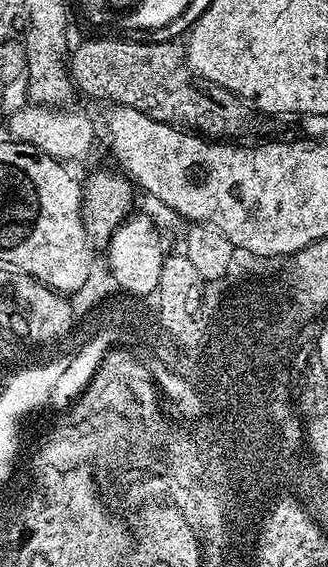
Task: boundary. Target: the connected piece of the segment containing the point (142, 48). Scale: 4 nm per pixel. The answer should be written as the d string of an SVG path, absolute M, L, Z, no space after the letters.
M91 38L69 54L69 73L76 91L91 98L108 98L115 106L137 108L158 122L169 122L172 126L186 128L215 140L223 140L226 134L239 134L247 122L248 103L220 86L197 80L187 65L184 51L171 42L126 42L123 38Z

